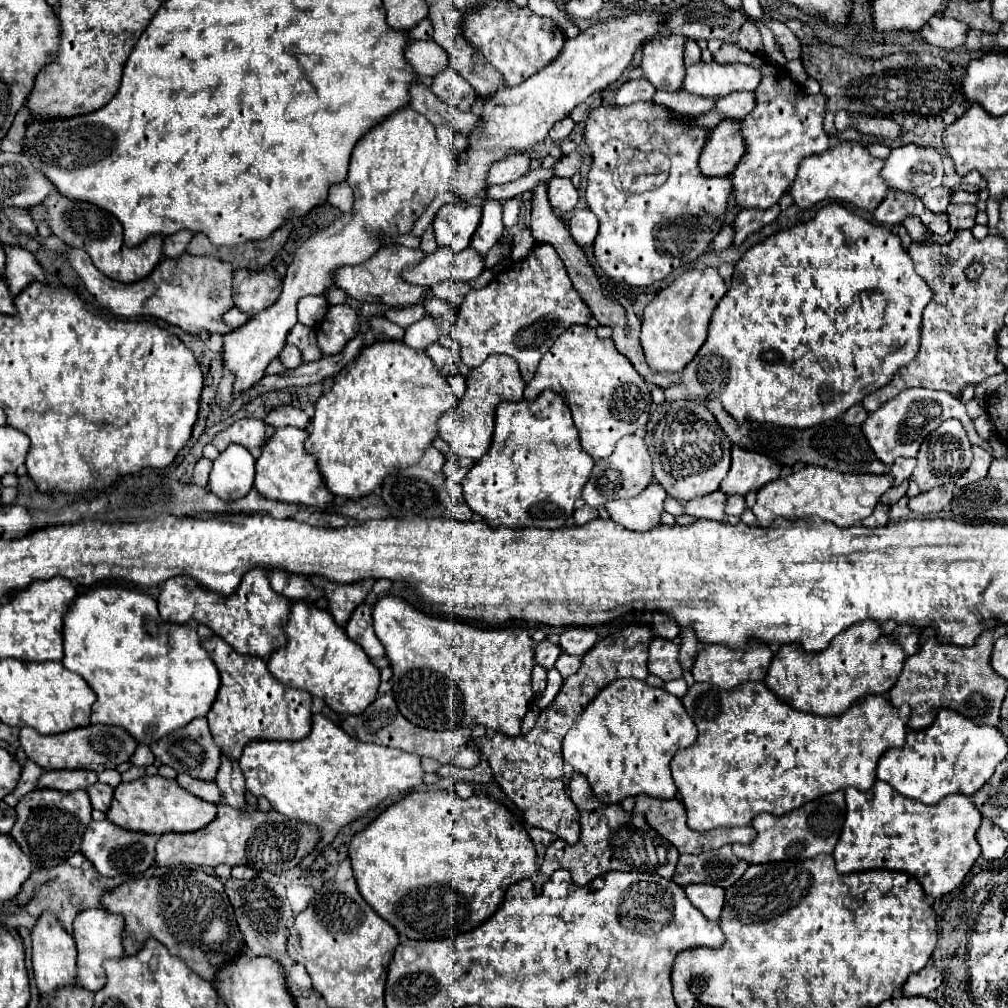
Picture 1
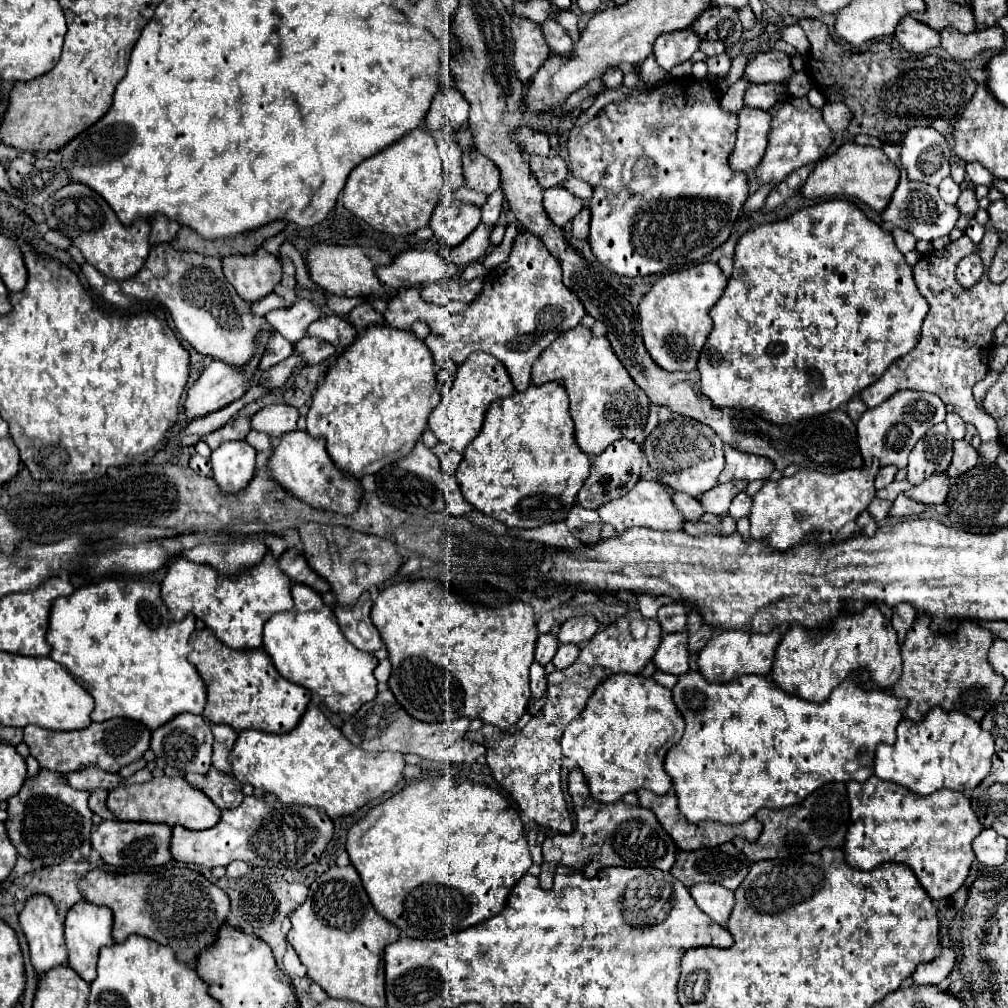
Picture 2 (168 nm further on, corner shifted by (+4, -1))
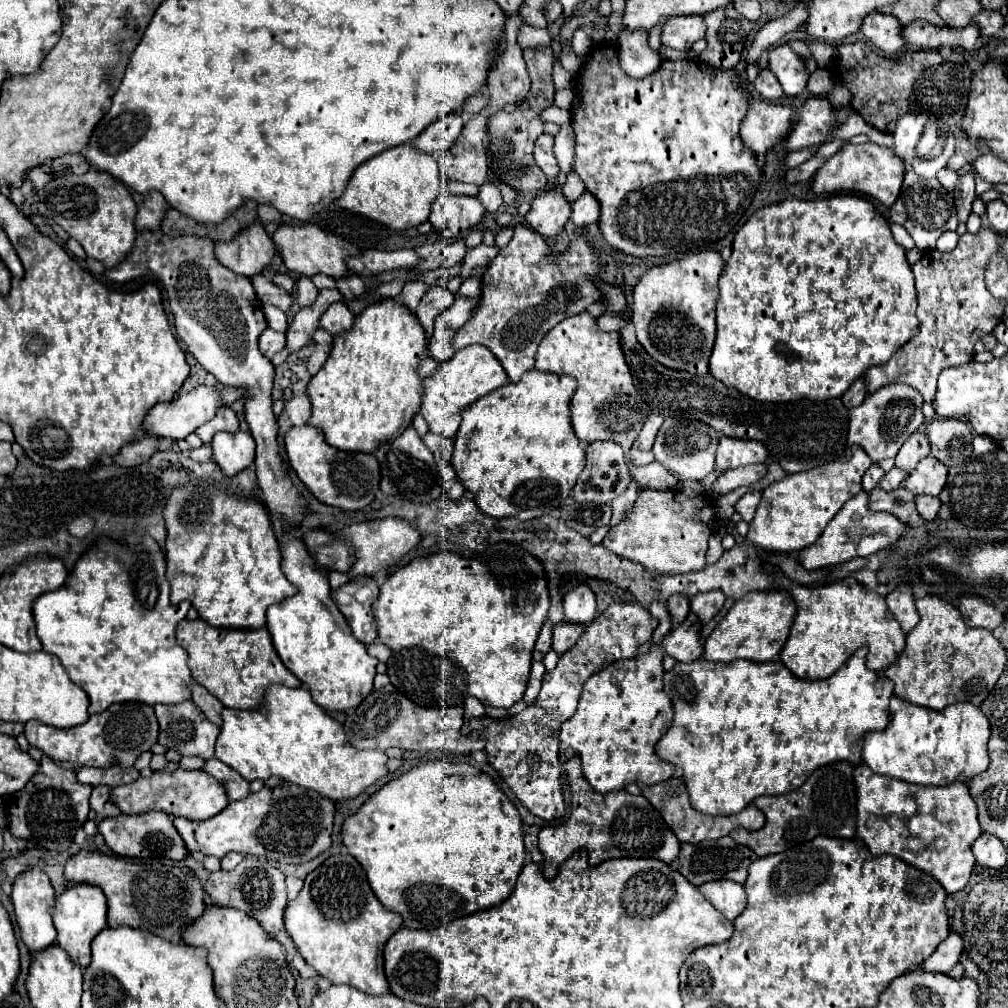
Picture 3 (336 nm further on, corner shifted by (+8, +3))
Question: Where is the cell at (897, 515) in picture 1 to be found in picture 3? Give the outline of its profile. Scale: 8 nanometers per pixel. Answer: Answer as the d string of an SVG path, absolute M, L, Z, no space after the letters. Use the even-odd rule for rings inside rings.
M917 496L917 512L925 520L933 520L941 508L941 500L937 496Z

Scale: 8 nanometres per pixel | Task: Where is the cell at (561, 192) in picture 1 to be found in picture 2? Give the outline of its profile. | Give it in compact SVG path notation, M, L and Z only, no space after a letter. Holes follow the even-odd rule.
M555 186L555 188L545 188L543 192L543 206L545 212L549 214L551 222L557 226L565 226L567 222L573 220L573 216L583 208L583 200L573 196L567 188Z

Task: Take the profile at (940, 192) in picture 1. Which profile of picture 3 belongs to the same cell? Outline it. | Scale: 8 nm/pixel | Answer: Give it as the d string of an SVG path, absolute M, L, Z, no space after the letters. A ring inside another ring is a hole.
M941 168L941 170L937 172L937 180L939 180L947 190L953 190L955 184L957 184L957 180L959 180L959 174L953 172L953 170L949 170L949 168Z

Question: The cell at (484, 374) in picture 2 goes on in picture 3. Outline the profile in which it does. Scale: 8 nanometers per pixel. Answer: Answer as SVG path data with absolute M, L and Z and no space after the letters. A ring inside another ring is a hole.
M481 344L465 346L457 350L451 360L447 360L445 364L439 364L435 374L423 380L423 396L421 396L423 400L421 400L419 412L435 434L455 438L457 428L461 424L461 408L473 404L477 398L489 394L491 390L503 386L505 382L509 382L509 378L501 362L493 356L493 352L489 352L489 348Z

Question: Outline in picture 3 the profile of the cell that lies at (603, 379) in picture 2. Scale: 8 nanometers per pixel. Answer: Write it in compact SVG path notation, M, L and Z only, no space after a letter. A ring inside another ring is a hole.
M589 312L569 316L549 330L545 340L541 340L535 368L573 376L577 380L577 390L571 398L571 422L577 438L583 444L613 440L621 444L623 450L633 446L649 416L649 408L635 388L633 374L621 348L621 334L599 330L597 318L593 318Z

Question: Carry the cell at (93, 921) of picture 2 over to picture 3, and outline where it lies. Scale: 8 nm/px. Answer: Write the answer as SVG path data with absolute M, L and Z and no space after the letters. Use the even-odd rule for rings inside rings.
M75 884L65 888L65 892L55 896L53 920L57 928L57 944L77 962L81 968L87 968L91 962L91 940L107 926L107 900L99 886Z

